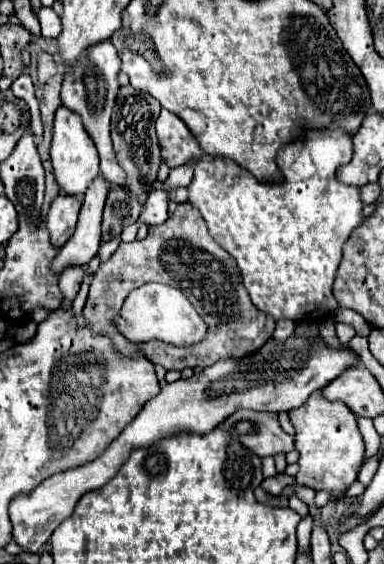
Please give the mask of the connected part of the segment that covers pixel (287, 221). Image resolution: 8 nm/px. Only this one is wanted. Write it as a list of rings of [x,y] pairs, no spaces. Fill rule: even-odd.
[[[162,108],[156,120],[156,132],[162,156],[170,168],[198,158],[194,164],[194,178],[188,186],[188,204],[200,210],[212,238],[236,258],[252,304],[276,322],[316,322],[320,316],[334,312],[336,300],[332,296],[332,284],[342,260],[342,248],[350,234],[364,222],[360,188],[336,180],[336,168],[352,158],[352,138],[336,128],[304,134],[296,142],[284,146],[278,154],[278,168],[284,174],[284,184],[262,184],[236,162],[202,154],[186,124],[170,110]]]

